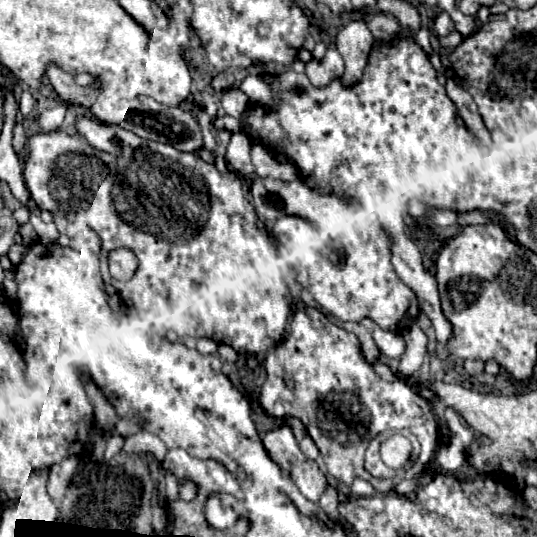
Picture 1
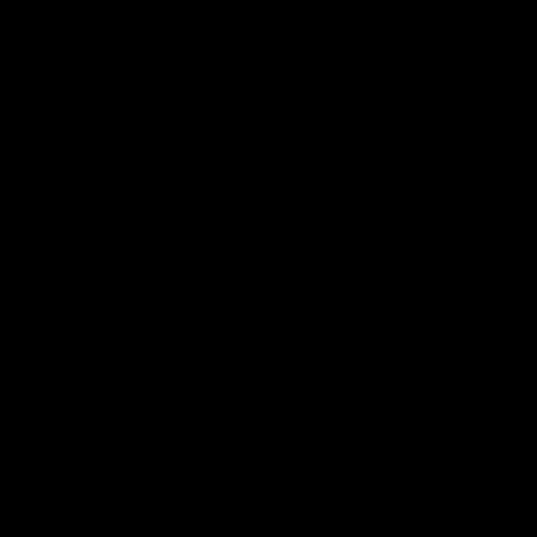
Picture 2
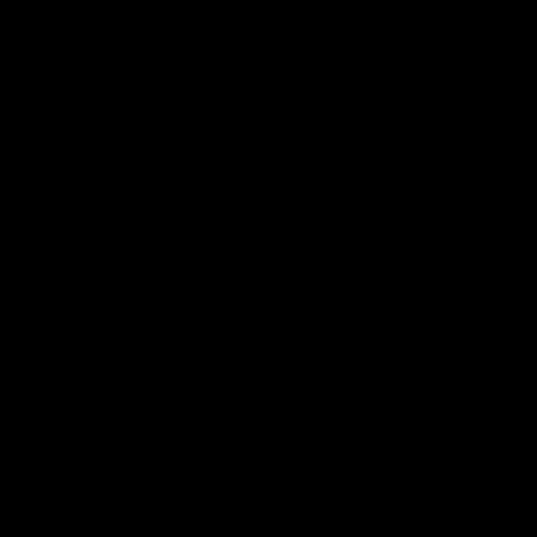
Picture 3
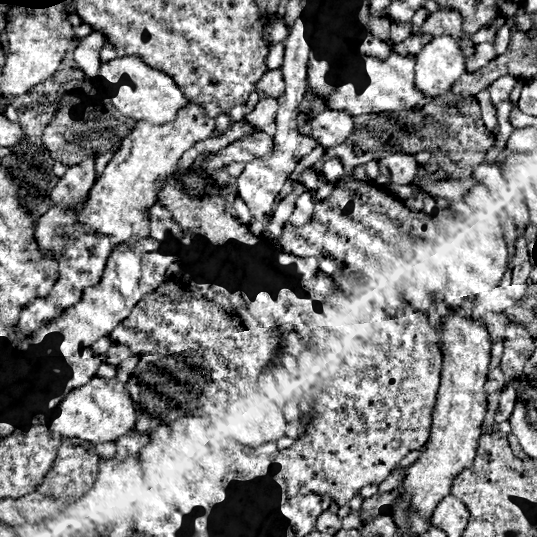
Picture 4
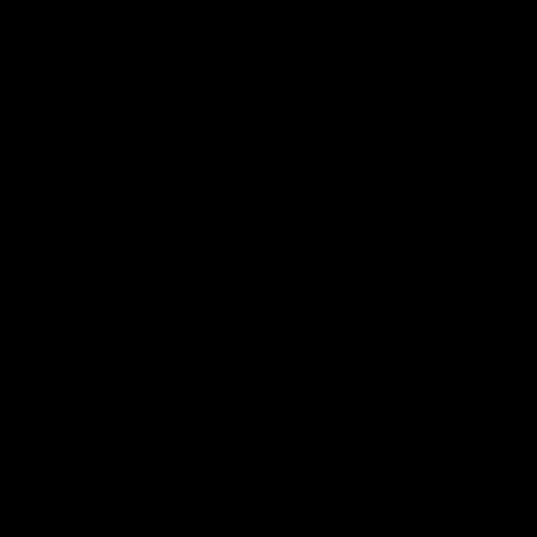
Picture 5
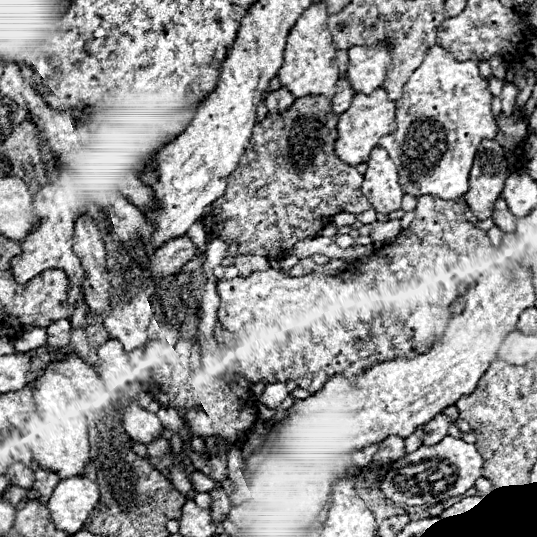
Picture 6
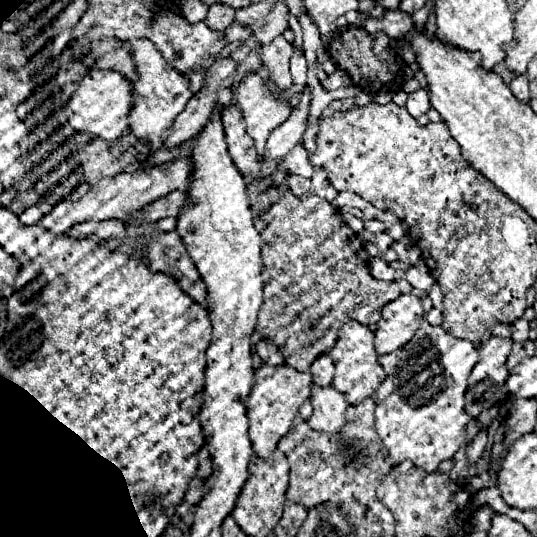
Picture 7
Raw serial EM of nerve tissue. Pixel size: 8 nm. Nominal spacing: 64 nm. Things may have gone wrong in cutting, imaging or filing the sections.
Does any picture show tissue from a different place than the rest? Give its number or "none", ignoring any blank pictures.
1

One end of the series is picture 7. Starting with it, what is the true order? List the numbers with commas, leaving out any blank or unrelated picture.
7, 6, 4

